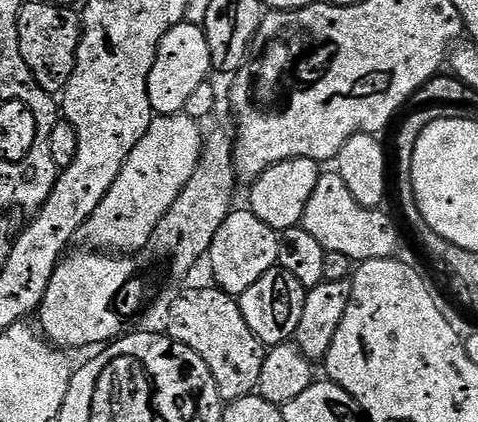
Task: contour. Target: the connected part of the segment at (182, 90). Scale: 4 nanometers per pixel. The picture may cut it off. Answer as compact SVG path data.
M186 21L175 25L165 34L163 41L159 41L155 61L147 77L147 93L154 116L182 114L191 93L206 83L212 71L211 48L207 45L204 26Z

